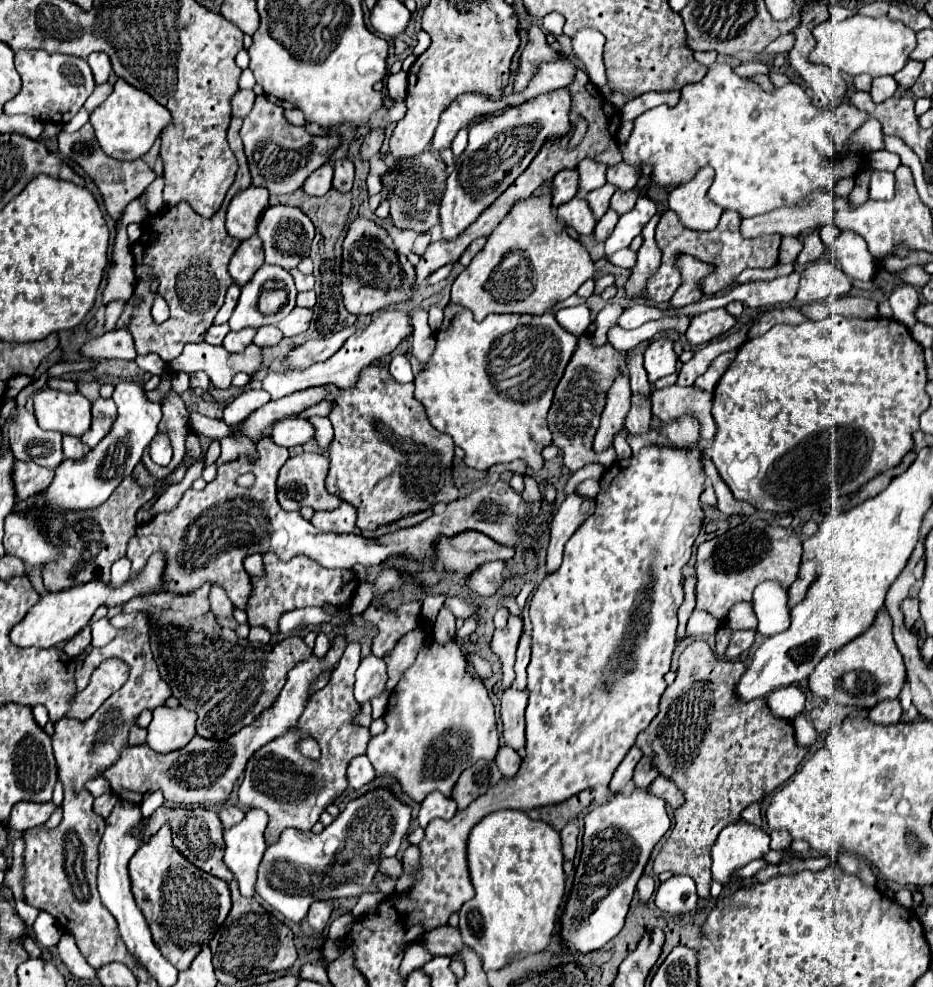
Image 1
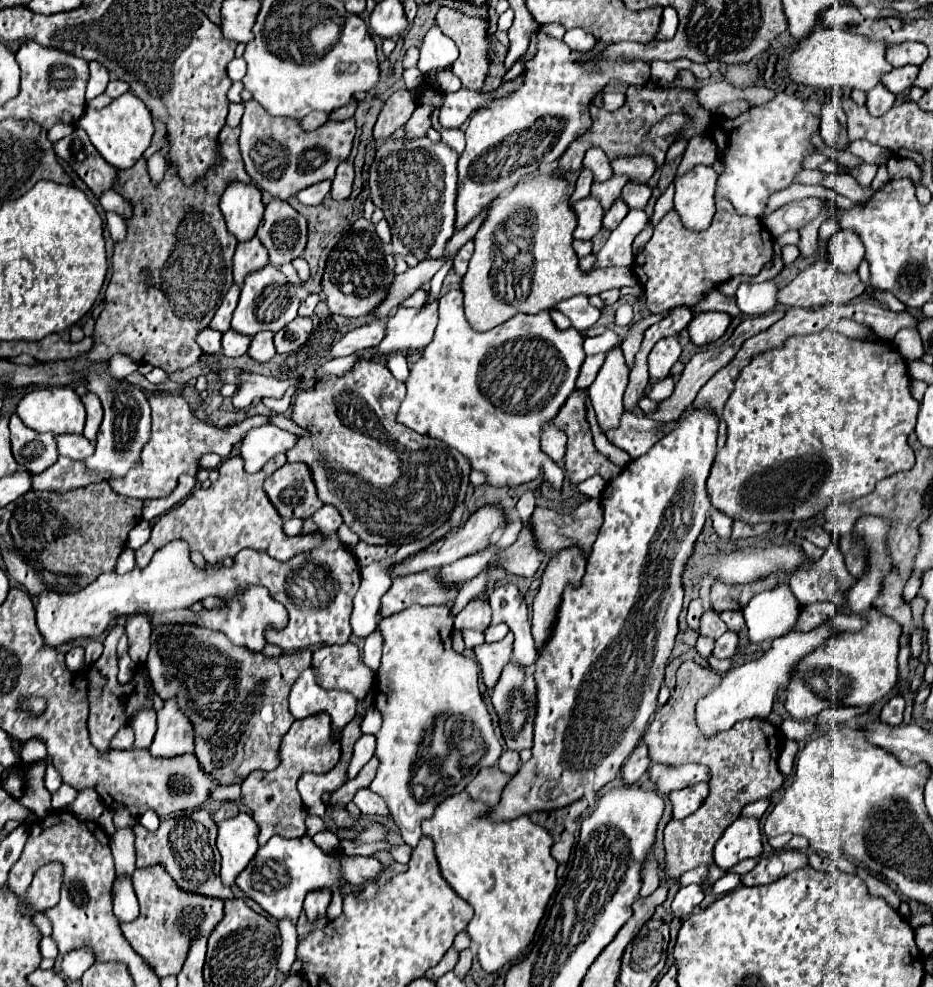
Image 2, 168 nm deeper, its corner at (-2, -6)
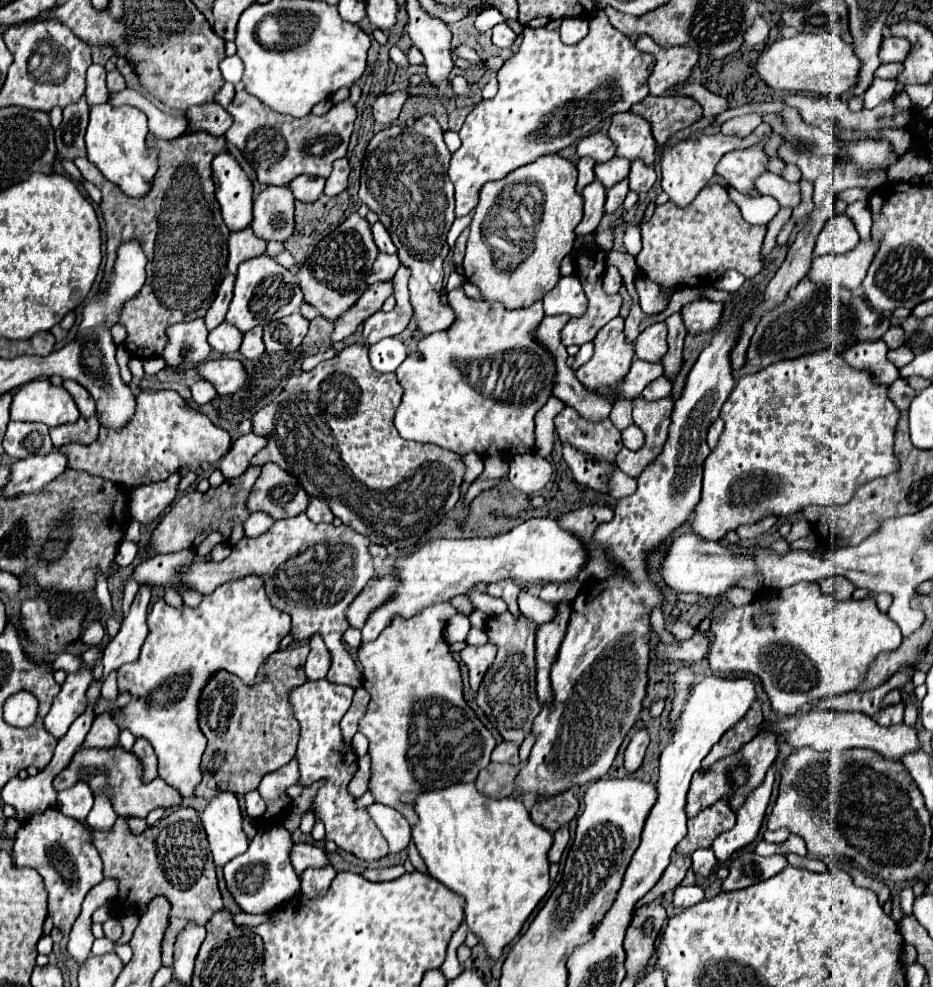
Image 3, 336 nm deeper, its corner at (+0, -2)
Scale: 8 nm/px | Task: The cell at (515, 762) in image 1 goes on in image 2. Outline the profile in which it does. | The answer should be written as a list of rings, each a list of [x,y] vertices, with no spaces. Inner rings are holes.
[[[513,750],[503,752],[503,754],[501,754],[501,758],[499,758],[499,762],[497,762],[497,766],[499,766],[499,768],[505,772],[505,774],[515,776],[515,774],[517,774],[517,770],[521,768],[519,752],[513,752]]]

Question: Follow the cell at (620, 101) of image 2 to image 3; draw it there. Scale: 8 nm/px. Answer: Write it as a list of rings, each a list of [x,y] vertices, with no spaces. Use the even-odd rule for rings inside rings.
[[[619,112],[613,116],[609,126],[609,138],[617,146],[617,156],[627,160],[641,158],[647,166],[655,162],[655,138],[651,134],[651,124],[633,112]]]

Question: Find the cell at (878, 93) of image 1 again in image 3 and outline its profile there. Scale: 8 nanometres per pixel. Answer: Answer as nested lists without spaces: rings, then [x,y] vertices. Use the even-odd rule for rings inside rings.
[[[875,78],[871,88],[863,96],[865,98],[865,108],[875,108],[881,102],[891,100],[891,96],[895,92],[895,84],[897,84],[895,80],[879,80],[879,78]]]

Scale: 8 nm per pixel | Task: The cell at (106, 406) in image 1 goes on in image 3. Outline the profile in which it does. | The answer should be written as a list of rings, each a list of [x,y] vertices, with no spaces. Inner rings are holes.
[[[63,380],[63,388],[69,390],[69,394],[73,396],[75,404],[83,416],[95,414],[95,400],[91,398],[91,394],[83,386],[79,386],[75,380]]]

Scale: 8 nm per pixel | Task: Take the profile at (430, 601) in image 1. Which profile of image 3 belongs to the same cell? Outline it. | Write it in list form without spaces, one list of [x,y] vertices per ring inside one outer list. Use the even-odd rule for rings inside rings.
[[[459,595],[452,598],[450,603],[458,610],[462,615],[469,616],[474,610],[469,598],[466,595]]]

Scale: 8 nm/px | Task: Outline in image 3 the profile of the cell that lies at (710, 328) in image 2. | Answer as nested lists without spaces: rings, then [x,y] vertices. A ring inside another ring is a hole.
[[[693,300],[681,308],[681,318],[689,334],[709,332],[721,322],[723,304],[711,300]]]

